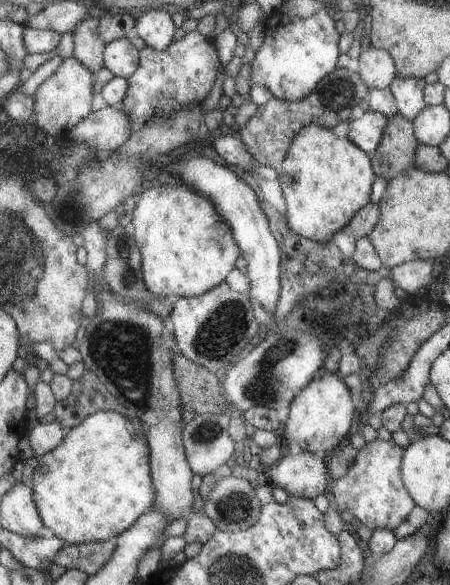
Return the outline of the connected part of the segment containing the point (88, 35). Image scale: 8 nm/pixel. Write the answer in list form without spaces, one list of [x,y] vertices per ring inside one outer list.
[[[90,16],[74,33],[75,57],[98,73],[103,71],[107,42],[100,33],[101,19]]]

